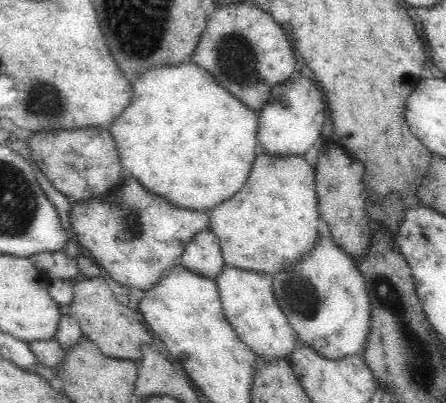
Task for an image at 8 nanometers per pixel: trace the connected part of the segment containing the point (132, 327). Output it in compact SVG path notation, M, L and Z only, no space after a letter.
M99 276L77 279L72 283L73 301L70 313L79 322L83 336L87 337L103 355L115 359L127 359L138 362L143 359L140 345L152 347L153 339L146 324L138 313L121 304L111 291L107 282Z

